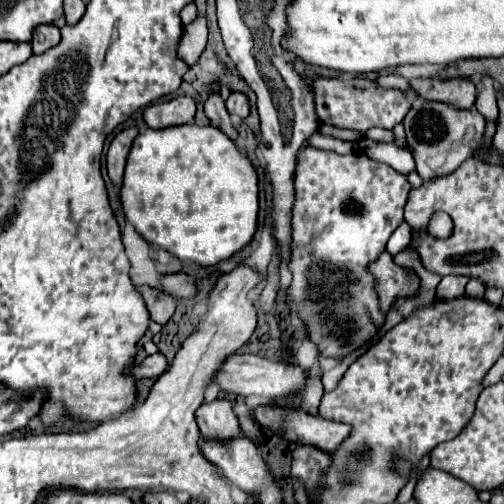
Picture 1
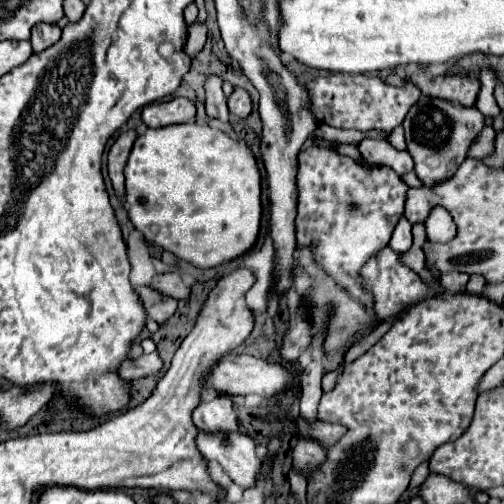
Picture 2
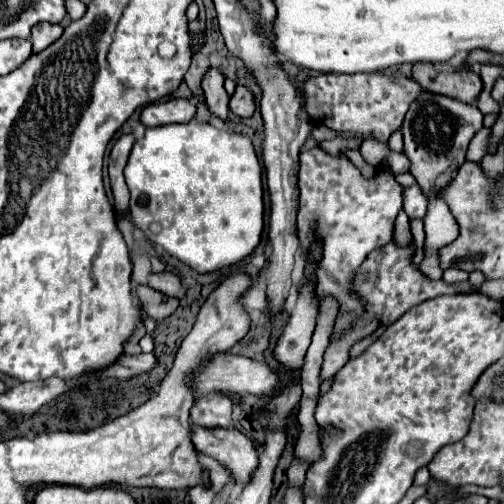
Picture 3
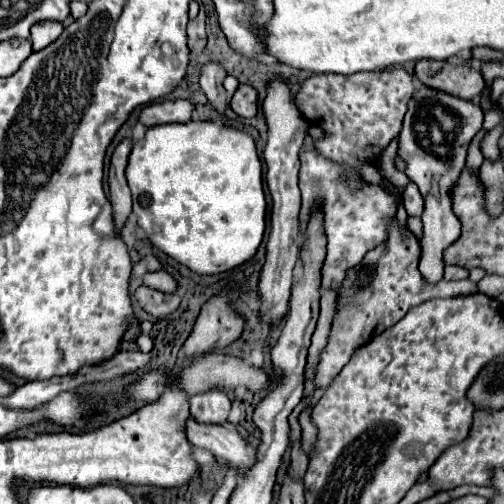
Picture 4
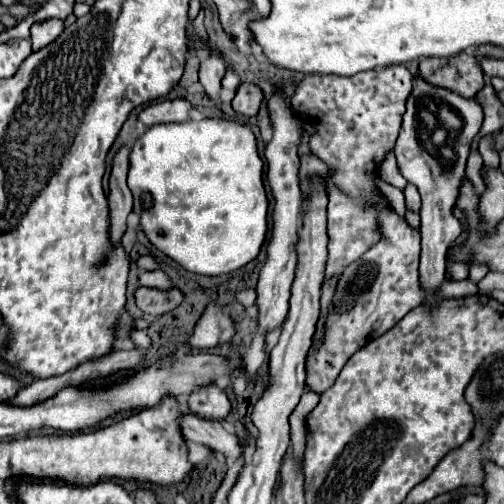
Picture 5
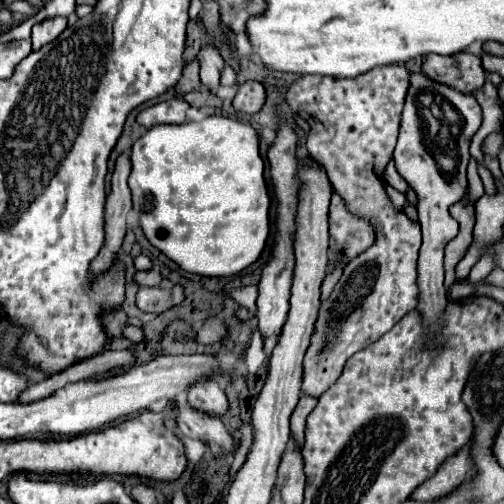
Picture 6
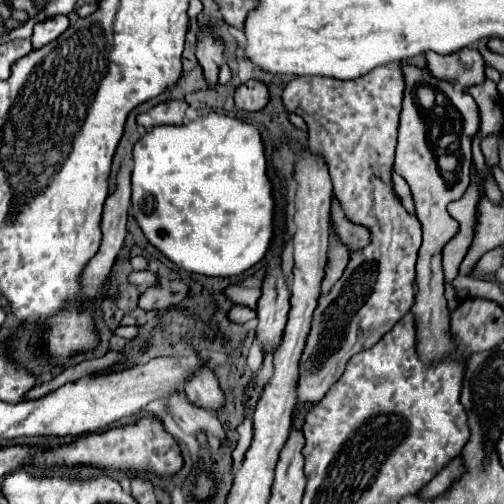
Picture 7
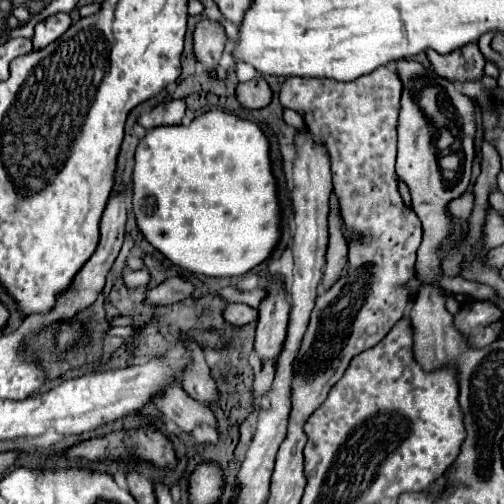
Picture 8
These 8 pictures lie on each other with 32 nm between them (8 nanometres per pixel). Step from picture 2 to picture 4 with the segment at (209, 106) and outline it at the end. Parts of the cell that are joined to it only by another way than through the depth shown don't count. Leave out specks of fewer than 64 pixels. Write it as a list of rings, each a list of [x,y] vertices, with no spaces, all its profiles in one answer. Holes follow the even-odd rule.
[[[206,64],[202,68],[202,76],[200,76],[200,86],[208,98],[208,102],[212,104],[212,108],[224,116],[226,114],[226,106],[228,106],[228,100],[226,100],[226,90],[222,86],[226,78],[226,72],[220,64]]]

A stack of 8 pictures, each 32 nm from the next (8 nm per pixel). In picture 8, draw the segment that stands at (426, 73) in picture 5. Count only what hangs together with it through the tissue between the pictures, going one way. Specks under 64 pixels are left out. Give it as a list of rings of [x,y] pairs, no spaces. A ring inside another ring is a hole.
[[[468,44],[456,52],[450,52],[450,54],[438,54],[438,52],[432,52],[428,50],[426,52],[430,64],[432,64],[432,70],[450,80],[450,82],[472,82],[472,80],[480,80],[484,76],[484,56],[480,54],[478,46],[476,44]]]

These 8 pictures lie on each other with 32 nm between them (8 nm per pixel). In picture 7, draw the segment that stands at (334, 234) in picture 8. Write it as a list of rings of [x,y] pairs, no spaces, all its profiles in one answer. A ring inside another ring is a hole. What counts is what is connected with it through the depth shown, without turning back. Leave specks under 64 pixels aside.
[[[332,236],[332,242],[330,242],[328,258],[330,258],[330,264],[326,268],[326,278],[322,280],[322,294],[328,294],[332,290],[332,286],[338,282],[338,278],[342,276],[348,260],[350,260],[346,246],[340,244],[334,236]]]

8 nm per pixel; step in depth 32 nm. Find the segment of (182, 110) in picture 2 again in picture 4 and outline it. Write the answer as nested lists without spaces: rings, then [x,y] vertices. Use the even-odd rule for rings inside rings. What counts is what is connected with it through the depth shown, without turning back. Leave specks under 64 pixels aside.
[[[166,100],[160,104],[150,104],[140,112],[140,122],[144,126],[170,124],[170,122],[188,122],[192,118],[192,102],[188,100]]]

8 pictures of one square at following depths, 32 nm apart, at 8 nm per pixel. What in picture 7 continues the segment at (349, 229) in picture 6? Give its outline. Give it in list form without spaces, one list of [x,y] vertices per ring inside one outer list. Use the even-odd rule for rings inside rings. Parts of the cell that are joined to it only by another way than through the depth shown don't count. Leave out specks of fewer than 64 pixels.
[[[334,196],[332,198],[332,210],[330,210],[330,222],[332,222],[332,232],[336,238],[348,246],[350,252],[356,252],[360,248],[368,246],[368,240],[372,240],[372,234],[368,232],[366,226],[354,224],[342,210],[340,200]]]

